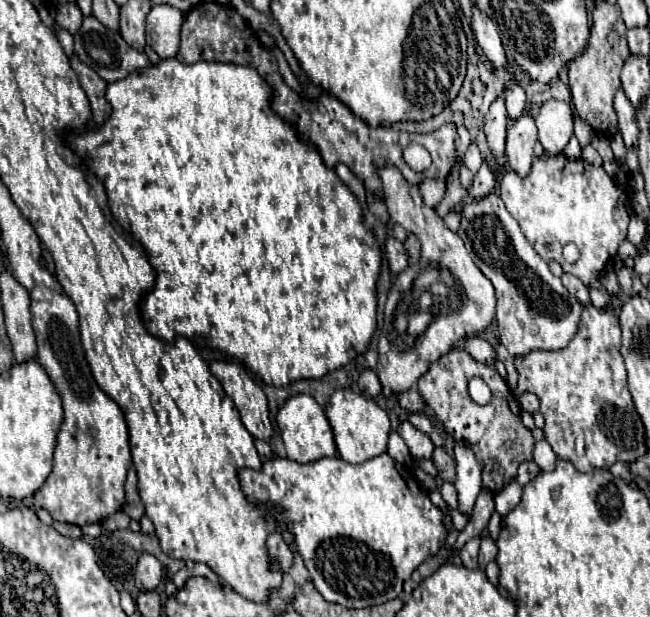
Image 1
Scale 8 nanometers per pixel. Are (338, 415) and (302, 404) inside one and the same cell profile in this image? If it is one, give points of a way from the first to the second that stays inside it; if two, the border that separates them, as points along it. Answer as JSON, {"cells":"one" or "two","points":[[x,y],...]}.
{"cells":"two","points":[[324,406],[325,415],[329,420],[329,425],[331,425],[331,429],[333,430],[338,456]]}

